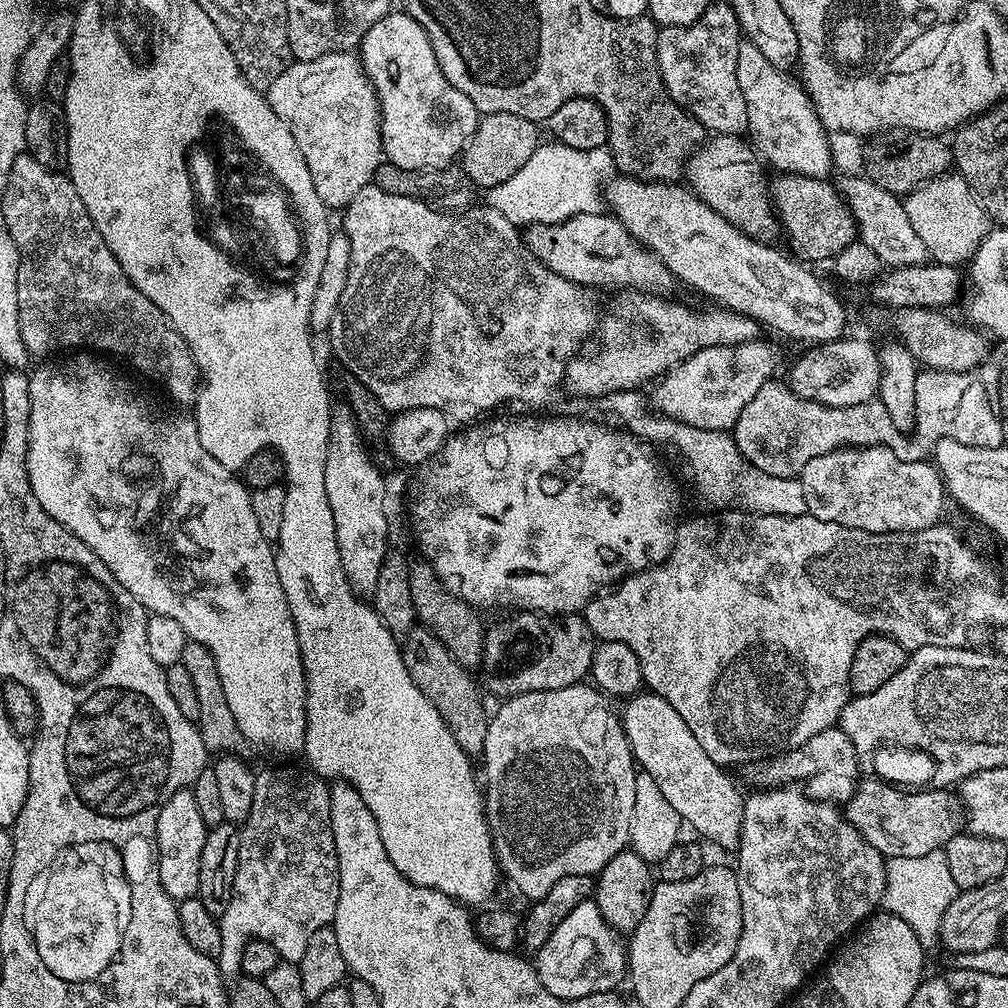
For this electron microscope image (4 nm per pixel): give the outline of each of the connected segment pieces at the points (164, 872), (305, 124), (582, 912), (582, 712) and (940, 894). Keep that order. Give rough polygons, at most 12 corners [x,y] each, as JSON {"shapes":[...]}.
{"shapes":[[[190,790],[176,792],[156,823],[162,890],[199,893],[208,830]],[[355,51],[268,87],[318,198],[377,179],[380,103]],[[595,899],[534,956],[563,1000],[619,989],[626,948]],[[588,682],[491,713],[482,795],[528,902],[629,847],[638,765]],[[943,850],[886,863],[883,911],[926,946],[958,889]]]}

